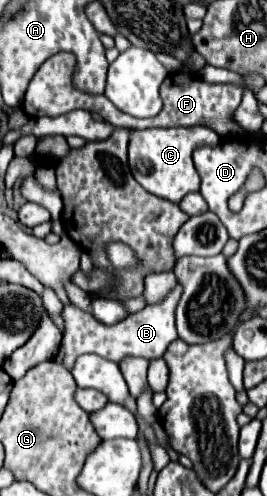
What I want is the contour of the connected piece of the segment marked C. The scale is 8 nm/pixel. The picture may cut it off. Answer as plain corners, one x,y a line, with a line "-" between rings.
192,126
192,128
146,128
146,130
132,130
130,144
128,144
128,160
130,172
136,182
170,202
182,200
182,196
190,192
198,192
200,188
200,174
192,162
192,150
206,142
206,136
218,136
214,130
206,126

